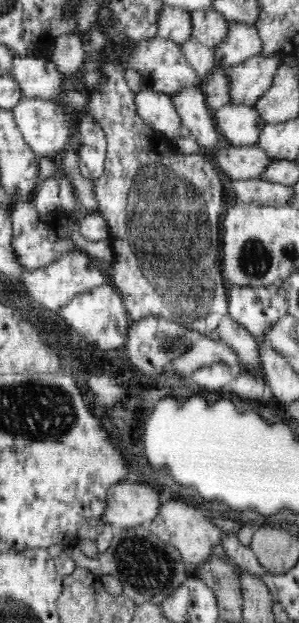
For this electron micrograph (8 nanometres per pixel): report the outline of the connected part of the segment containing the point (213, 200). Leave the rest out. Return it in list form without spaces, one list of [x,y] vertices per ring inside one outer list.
[[[117,60],[113,64],[110,62],[101,63],[104,73],[104,83],[100,84],[99,88],[91,94],[89,104],[85,112],[89,113],[89,116],[95,120],[95,123],[101,127],[107,137],[107,152],[104,162],[103,175],[98,180],[93,180],[93,189],[95,197],[98,203],[98,213],[105,219],[105,222],[109,225],[108,238],[110,246],[114,252],[113,259],[113,276],[111,282],[122,297],[125,309],[128,313],[128,318],[131,323],[135,325],[143,318],[148,316],[164,317],[171,321],[177,321],[179,325],[186,326],[195,331],[198,331],[202,335],[207,335],[211,339],[219,340],[228,345],[238,357],[238,363],[240,368],[245,371],[249,368],[251,375],[259,380],[265,379],[265,373],[263,366],[261,366],[261,354],[259,354],[259,338],[256,338],[250,331],[247,331],[244,327],[241,327],[238,323],[234,322],[228,314],[227,302],[228,302],[228,289],[225,279],[223,277],[223,256],[221,253],[221,239],[219,219],[223,219],[223,212],[225,212],[223,204],[223,183],[219,178],[218,169],[214,166],[213,159],[211,157],[204,157],[203,154],[181,154],[173,148],[170,138],[167,135],[163,135],[155,131],[149,126],[143,119],[139,118],[137,114],[137,108],[135,108],[135,92],[131,92],[131,88],[127,85],[125,80],[125,65],[118,64]]]

